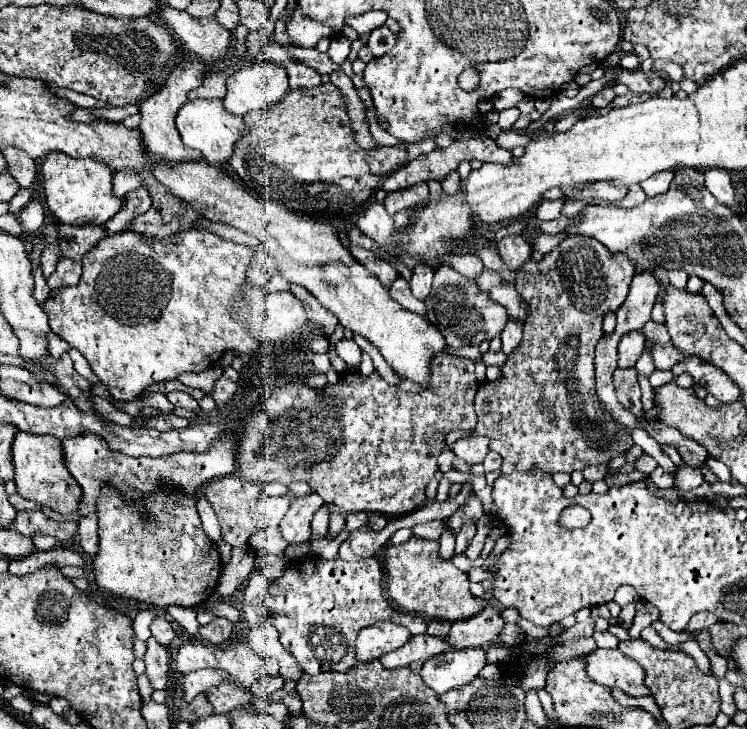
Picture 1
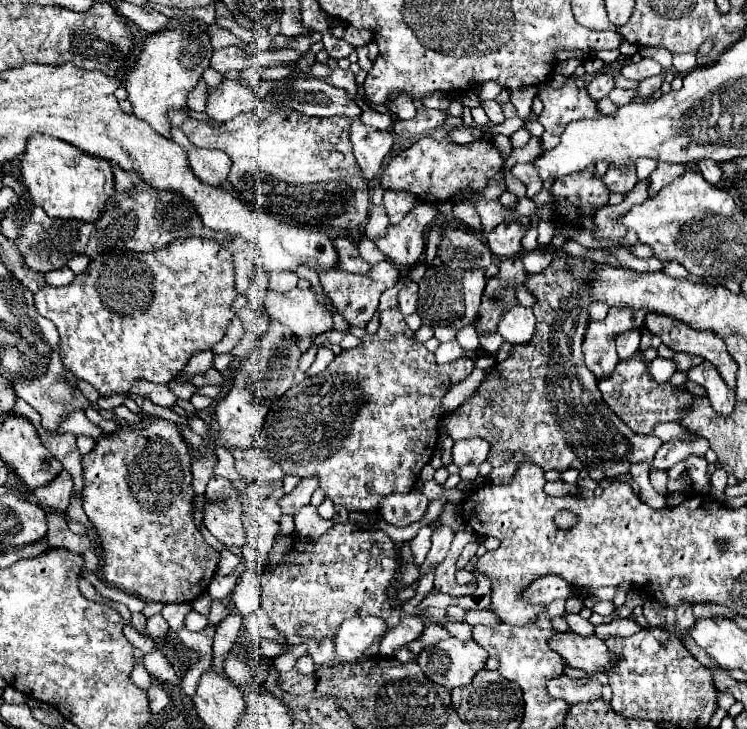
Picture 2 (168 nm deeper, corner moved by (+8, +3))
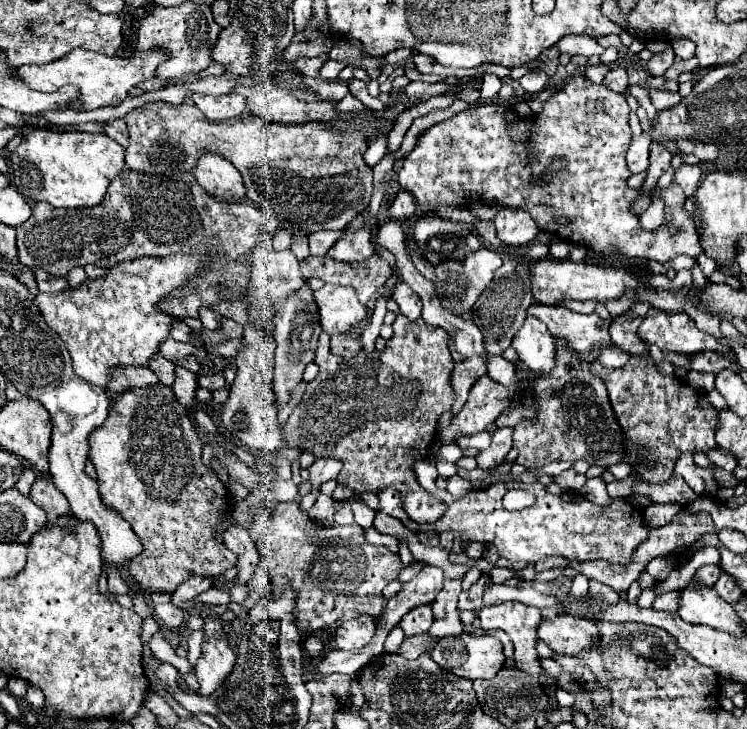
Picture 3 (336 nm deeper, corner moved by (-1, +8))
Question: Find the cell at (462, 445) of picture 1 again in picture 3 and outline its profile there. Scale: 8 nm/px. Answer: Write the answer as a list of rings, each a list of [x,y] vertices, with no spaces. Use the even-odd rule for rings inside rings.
[[[500,427],[500,429],[496,429],[496,433],[492,435],[490,447],[484,449],[484,451],[480,451],[480,453],[476,455],[478,467],[490,469],[490,467],[502,463],[504,457],[506,457],[506,453],[510,451],[510,447],[512,447],[512,429],[510,429],[510,427]]]

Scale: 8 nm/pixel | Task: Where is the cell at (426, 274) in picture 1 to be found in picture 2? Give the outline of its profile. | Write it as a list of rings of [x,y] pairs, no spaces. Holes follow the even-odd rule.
[[[405,282],[401,284],[399,296],[397,296],[397,308],[403,314],[413,314],[417,310],[417,284],[415,282]]]

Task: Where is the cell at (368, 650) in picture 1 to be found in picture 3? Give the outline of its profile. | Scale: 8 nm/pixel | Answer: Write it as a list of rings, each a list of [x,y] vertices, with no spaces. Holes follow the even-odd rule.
[[[358,615],[346,623],[342,623],[336,629],[336,639],[338,639],[338,649],[344,651],[360,651],[366,643],[370,643],[370,639],[376,633],[376,619],[374,617],[366,617],[366,615]]]

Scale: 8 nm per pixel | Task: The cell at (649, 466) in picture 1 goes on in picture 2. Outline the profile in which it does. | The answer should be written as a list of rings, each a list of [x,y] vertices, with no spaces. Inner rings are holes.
[[[699,438],[695,442],[685,442],[685,440],[669,440],[665,442],[657,454],[655,454],[655,462],[649,464],[651,468],[661,468],[661,470],[669,470],[671,466],[675,466],[677,462],[689,458],[689,456],[699,456],[703,458],[709,450],[709,442],[705,438]]]

